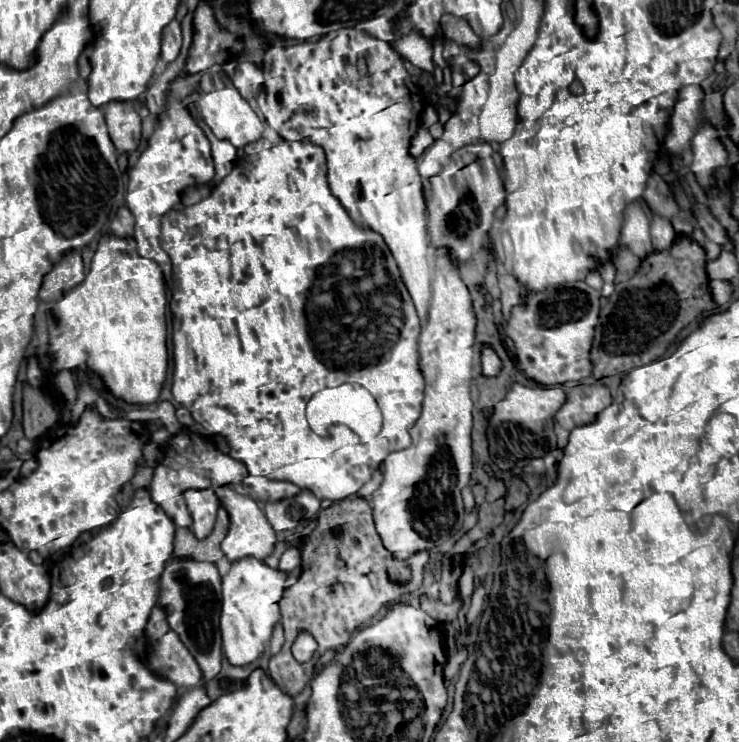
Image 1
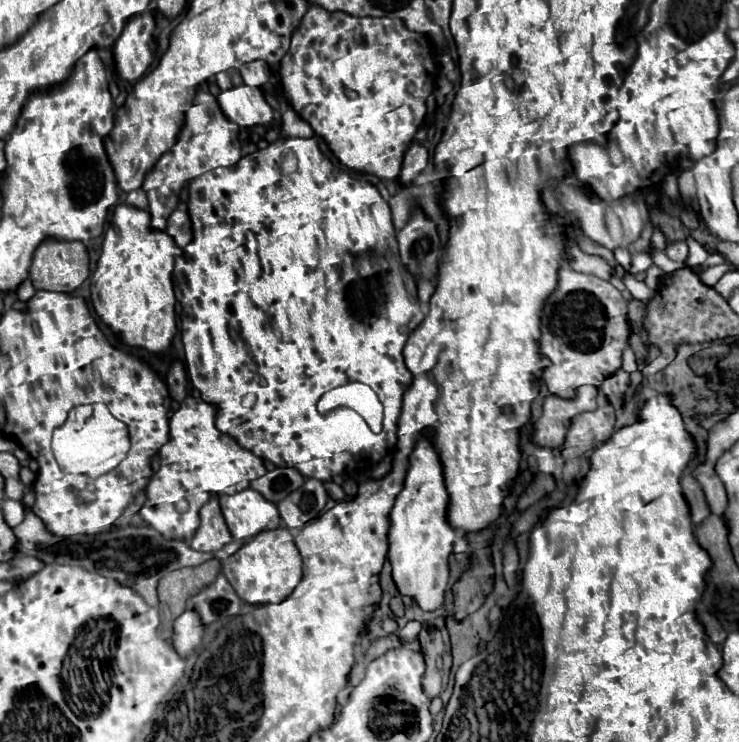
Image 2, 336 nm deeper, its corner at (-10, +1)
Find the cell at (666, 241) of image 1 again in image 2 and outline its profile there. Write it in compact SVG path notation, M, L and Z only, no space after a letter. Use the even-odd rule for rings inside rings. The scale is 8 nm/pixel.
M678 241L678 243L672 243L670 247L666 247L666 255L672 259L672 261L678 261L678 263L684 263L686 257L688 257L688 245Z

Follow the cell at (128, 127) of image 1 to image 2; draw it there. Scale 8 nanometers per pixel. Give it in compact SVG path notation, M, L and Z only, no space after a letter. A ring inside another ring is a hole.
M148 9L144 13L134 15L118 41L114 43L114 61L118 75L126 81L136 81L140 79L148 65L152 63L152 53L150 53L150 37L156 27L156 17Z

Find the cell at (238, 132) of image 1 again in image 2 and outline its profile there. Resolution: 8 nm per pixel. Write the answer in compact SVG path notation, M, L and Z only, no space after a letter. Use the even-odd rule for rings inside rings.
M238 85L238 87L226 89L218 95L218 103L224 115L240 127L270 125L274 117L272 107L266 103L260 87Z

